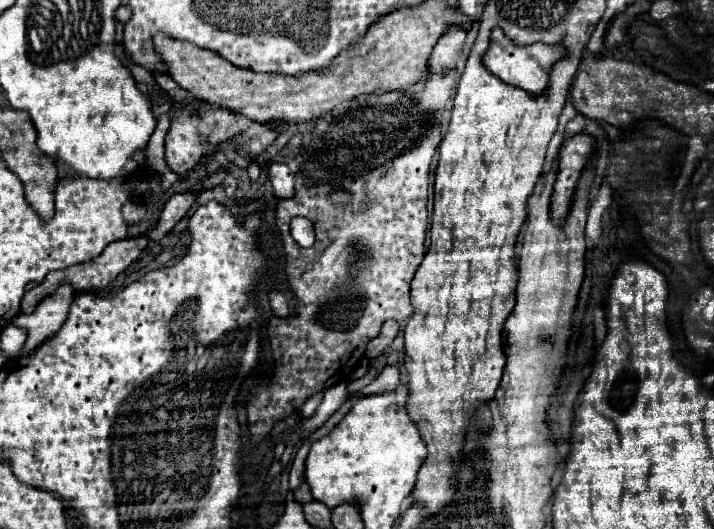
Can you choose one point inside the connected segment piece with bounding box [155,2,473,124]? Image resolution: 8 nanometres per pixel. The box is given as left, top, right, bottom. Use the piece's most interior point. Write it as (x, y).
(394, 55)

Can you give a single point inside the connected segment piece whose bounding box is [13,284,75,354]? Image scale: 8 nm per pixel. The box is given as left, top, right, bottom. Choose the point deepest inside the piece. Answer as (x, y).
(49, 316)

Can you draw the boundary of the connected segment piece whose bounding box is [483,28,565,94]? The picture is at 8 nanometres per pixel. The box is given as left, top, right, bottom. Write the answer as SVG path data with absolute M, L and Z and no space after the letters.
M495 28L491 32L489 48L483 54L483 64L487 66L487 70L491 70L493 76L501 78L505 84L523 88L523 90L533 92L533 94L543 94L549 86L549 74L551 74L553 66L557 64L557 60L561 60L561 58L565 58L565 46L561 46L561 44L555 44L555 46L549 46L549 44L519 46L519 44L513 44L513 40L507 38L501 28Z

